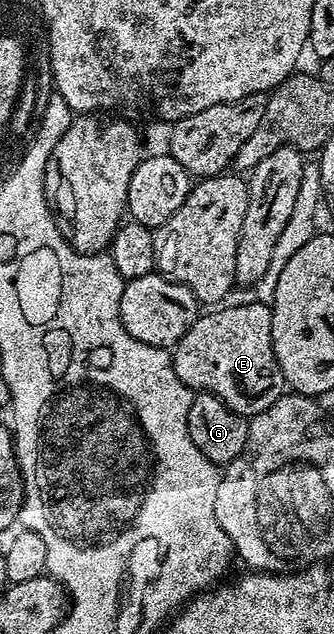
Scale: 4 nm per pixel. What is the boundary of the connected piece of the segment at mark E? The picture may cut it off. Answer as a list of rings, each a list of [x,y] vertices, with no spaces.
[[[252,302],[227,307],[204,311],[193,326],[189,326],[173,349],[175,373],[188,388],[211,392],[221,398],[229,410],[250,418],[261,414],[261,410],[269,410],[269,406],[285,394],[281,366],[273,350],[271,306]]]

